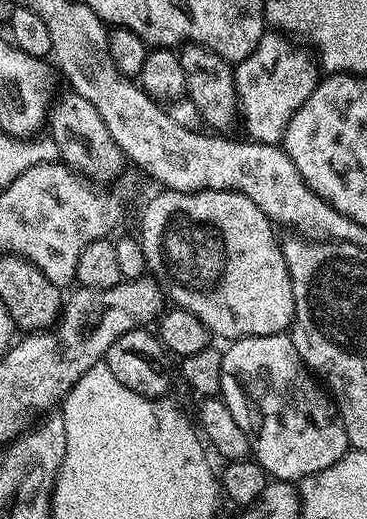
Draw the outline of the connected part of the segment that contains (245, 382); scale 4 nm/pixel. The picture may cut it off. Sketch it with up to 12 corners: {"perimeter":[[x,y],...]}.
{"perimeter":[[291,336],[223,350],[219,396],[269,478],[299,483],[348,436]]}

